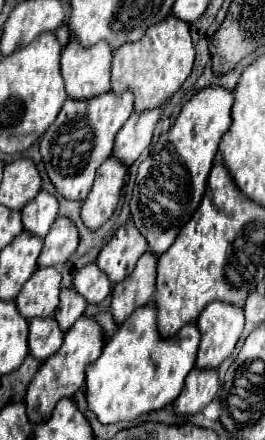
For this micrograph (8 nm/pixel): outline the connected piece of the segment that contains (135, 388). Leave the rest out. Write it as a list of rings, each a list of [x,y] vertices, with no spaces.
[[[143,305],[119,325],[117,333],[103,347],[101,357],[87,367],[87,405],[101,423],[133,421],[149,411],[163,409],[181,393],[183,379],[195,367],[199,331],[195,323],[181,329],[181,337],[163,339],[157,331],[155,305]]]

